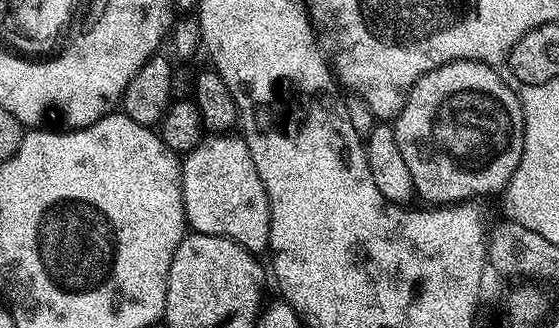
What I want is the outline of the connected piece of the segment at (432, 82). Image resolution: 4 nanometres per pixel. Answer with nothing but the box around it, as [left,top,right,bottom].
[394,62,524,204]

